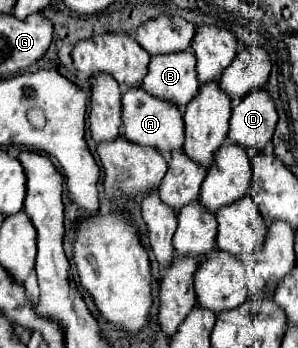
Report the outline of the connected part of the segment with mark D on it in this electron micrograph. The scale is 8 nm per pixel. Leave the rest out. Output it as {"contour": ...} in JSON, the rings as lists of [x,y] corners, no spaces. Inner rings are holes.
{"contour":[[[253,90],[233,108],[227,140],[247,148],[249,152],[265,154],[269,150],[275,124],[277,110],[273,100],[265,90]]]}

